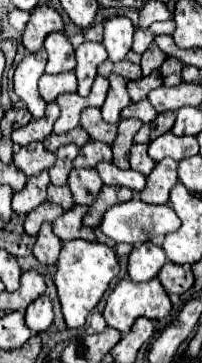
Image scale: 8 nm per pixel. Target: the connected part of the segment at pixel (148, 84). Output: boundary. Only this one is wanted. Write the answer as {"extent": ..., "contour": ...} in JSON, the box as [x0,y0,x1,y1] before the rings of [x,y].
{"extent":[127,71,163,103],"contour":[[[153,71],[151,75],[147,75],[147,77],[143,77],[143,79],[129,81],[129,83],[127,83],[127,89],[129,89],[131,101],[137,103],[137,101],[141,101],[141,99],[147,99],[149,91],[153,91],[153,89],[157,89],[157,87],[161,87],[161,85],[163,85],[163,79],[161,79],[159,71]]]}

